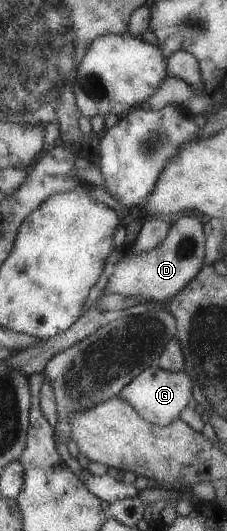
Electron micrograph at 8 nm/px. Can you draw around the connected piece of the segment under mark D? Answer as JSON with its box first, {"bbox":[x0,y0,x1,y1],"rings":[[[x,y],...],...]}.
{"bbox":[100,214,205,303],"rings":[[[189,214],[180,215],[168,229],[166,238],[152,250],[142,254],[132,253],[129,256],[123,256],[115,265],[113,274],[110,276],[104,293],[100,296],[106,295],[120,295],[123,297],[141,296],[147,302],[162,303],[170,300],[177,292],[180,292],[190,280],[200,272],[200,269],[205,266],[205,234],[203,231],[203,223],[196,216],[189,216]]]}

